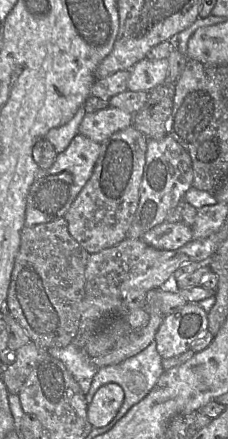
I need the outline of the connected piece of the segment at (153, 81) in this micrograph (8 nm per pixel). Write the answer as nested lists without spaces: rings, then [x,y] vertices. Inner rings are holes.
[[[144,58],[129,71],[127,90],[149,92],[165,82],[168,74],[168,60],[167,58],[158,60]]]

